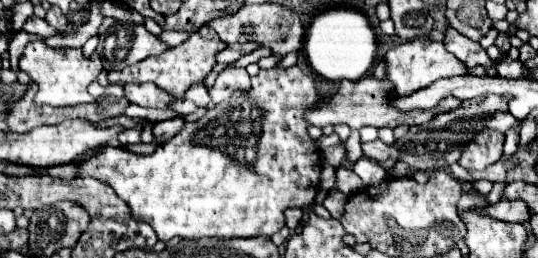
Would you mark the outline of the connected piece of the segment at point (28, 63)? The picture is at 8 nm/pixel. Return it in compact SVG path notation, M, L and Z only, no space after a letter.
M42 39L30 41L24 49L24 55L20 59L20 69L30 75L34 83L38 83L38 93L34 97L36 105L80 105L90 103L88 85L104 71L102 59L98 53L94 53L90 59L82 55L82 49L68 49L66 53L60 53L48 45L44 45Z

